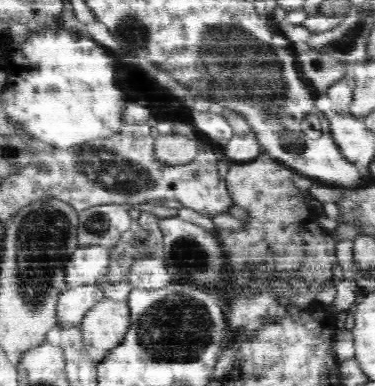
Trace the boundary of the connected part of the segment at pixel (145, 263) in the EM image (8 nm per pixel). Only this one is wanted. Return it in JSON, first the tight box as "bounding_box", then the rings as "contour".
{"bounding_box":[126,253,173,289],"contour":[[[161,253],[147,255],[136,261],[130,267],[126,276],[133,288],[158,289],[173,283],[167,275],[166,263],[163,262]]]}

